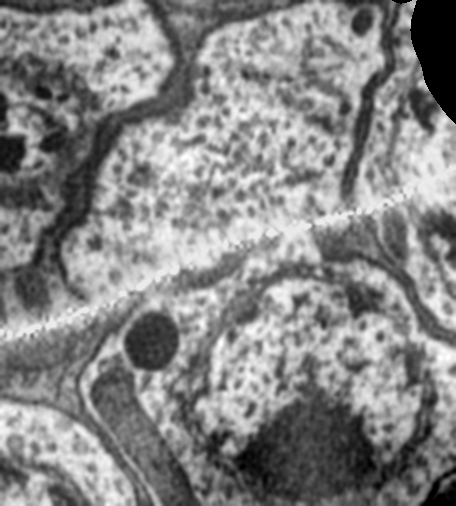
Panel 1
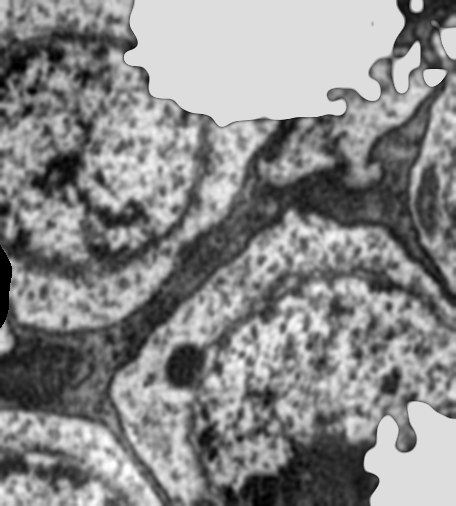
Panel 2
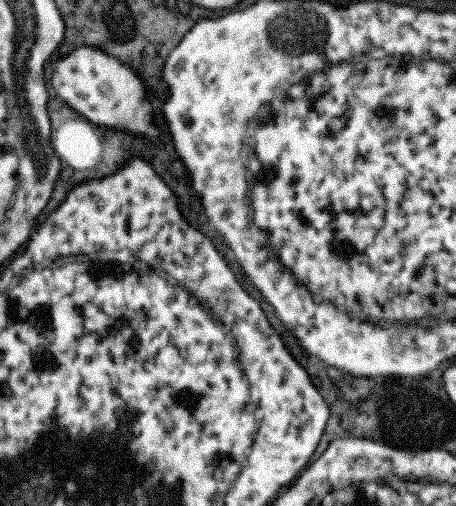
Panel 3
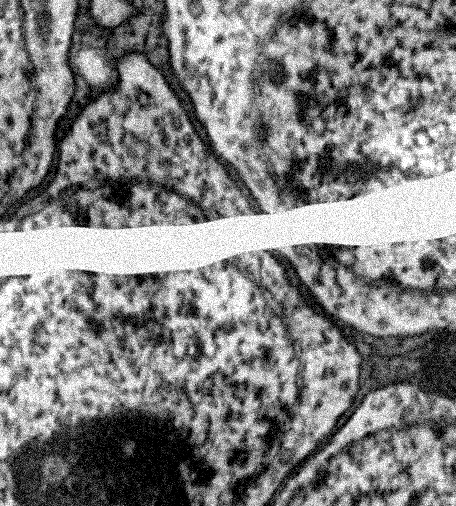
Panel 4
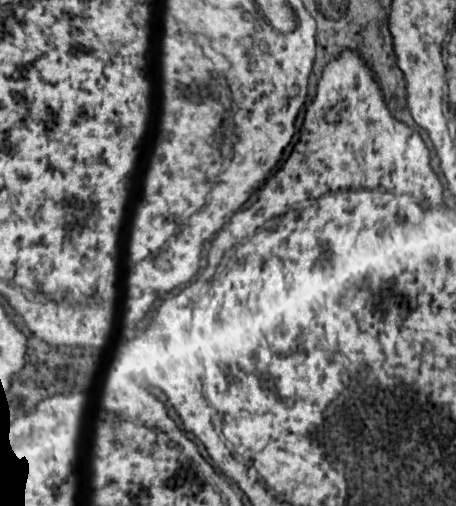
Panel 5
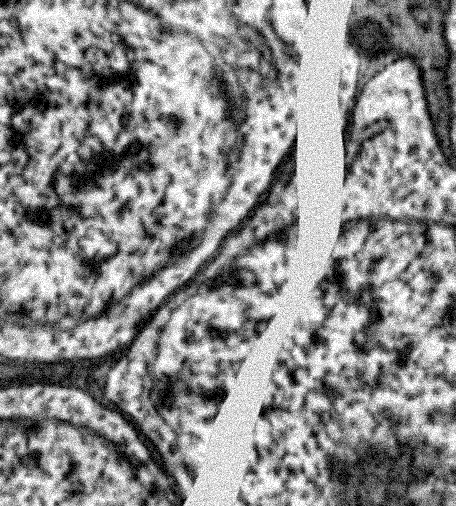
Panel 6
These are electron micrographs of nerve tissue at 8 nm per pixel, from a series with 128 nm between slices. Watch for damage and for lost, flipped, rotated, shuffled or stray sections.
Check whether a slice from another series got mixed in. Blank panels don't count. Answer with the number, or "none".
none

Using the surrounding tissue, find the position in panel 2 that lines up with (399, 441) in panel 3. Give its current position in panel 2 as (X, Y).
(35, 402)

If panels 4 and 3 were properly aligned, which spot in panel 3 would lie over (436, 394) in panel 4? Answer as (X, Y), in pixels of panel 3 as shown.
(399, 444)

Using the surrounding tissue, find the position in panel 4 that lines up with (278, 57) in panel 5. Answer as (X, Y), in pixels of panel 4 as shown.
(196, 30)

